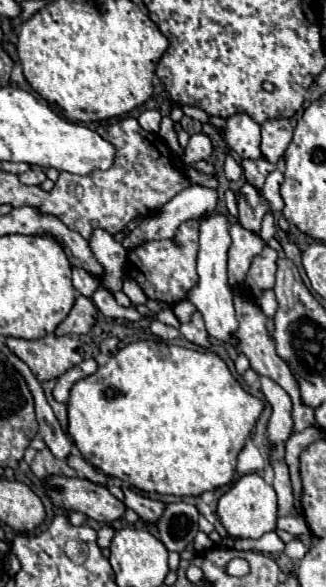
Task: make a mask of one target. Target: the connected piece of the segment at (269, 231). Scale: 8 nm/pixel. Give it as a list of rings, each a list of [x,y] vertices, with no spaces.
[[[267,213],[265,217],[263,217],[263,227],[261,227],[261,239],[265,241],[265,243],[269,243],[273,237],[275,237],[275,233],[277,233],[277,225],[275,225],[275,219],[273,219],[273,215],[271,213]]]

